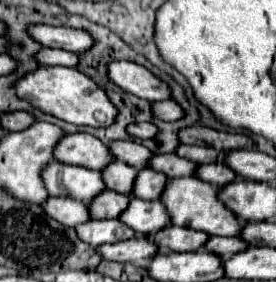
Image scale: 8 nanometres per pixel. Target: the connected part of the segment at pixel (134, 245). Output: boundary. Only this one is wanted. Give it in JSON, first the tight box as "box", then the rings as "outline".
{"box":[98,238,160,266],"outline":[[[130,238],[124,242],[116,242],[110,246],[100,246],[98,252],[104,256],[104,260],[114,260],[114,262],[130,262],[136,266],[146,266],[160,250],[148,242],[148,238]]]}

